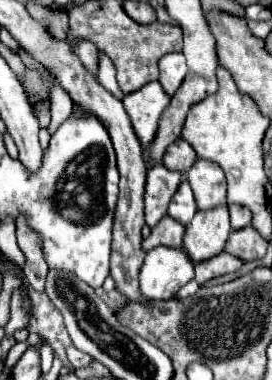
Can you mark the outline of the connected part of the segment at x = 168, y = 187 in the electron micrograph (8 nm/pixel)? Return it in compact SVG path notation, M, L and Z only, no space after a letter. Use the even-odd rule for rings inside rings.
M161 164L153 166L147 174L145 186L145 220L147 226L153 228L165 214L167 206L181 184L181 174L163 168Z

